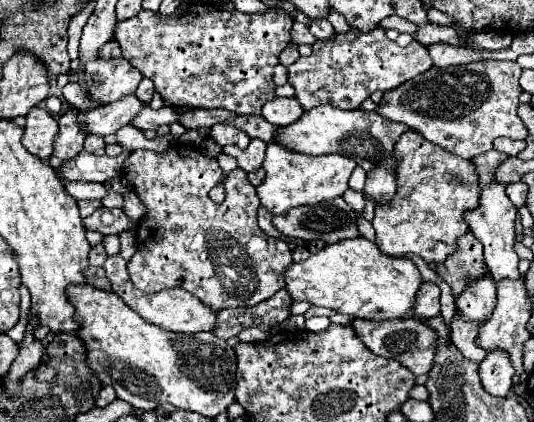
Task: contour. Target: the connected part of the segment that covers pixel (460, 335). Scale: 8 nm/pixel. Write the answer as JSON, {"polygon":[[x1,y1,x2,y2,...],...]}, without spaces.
{"polygon":[[460,312,454,314,452,322,450,322,450,328,452,328,452,344,470,360,484,360,486,356,486,350,482,350,474,340,476,340,476,334,478,334,478,326,480,324,468,324,468,320,464,320,460,316]]}

